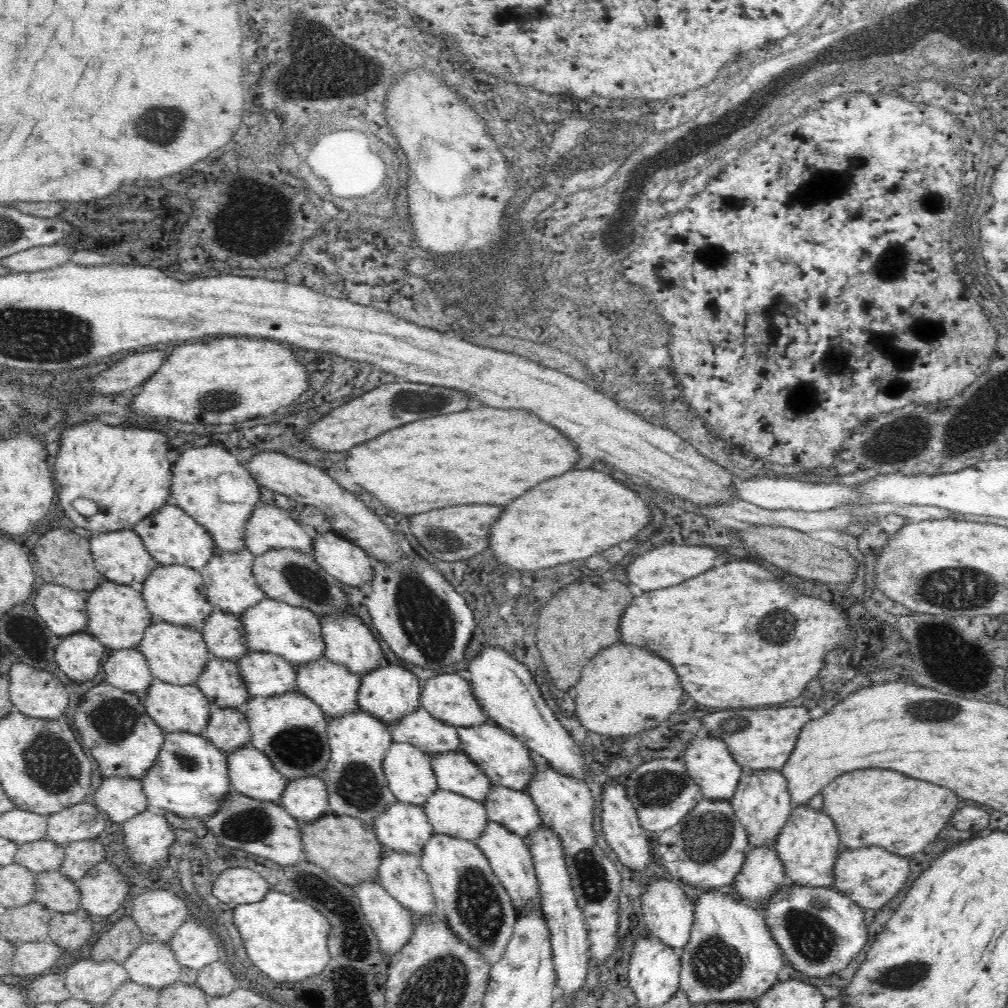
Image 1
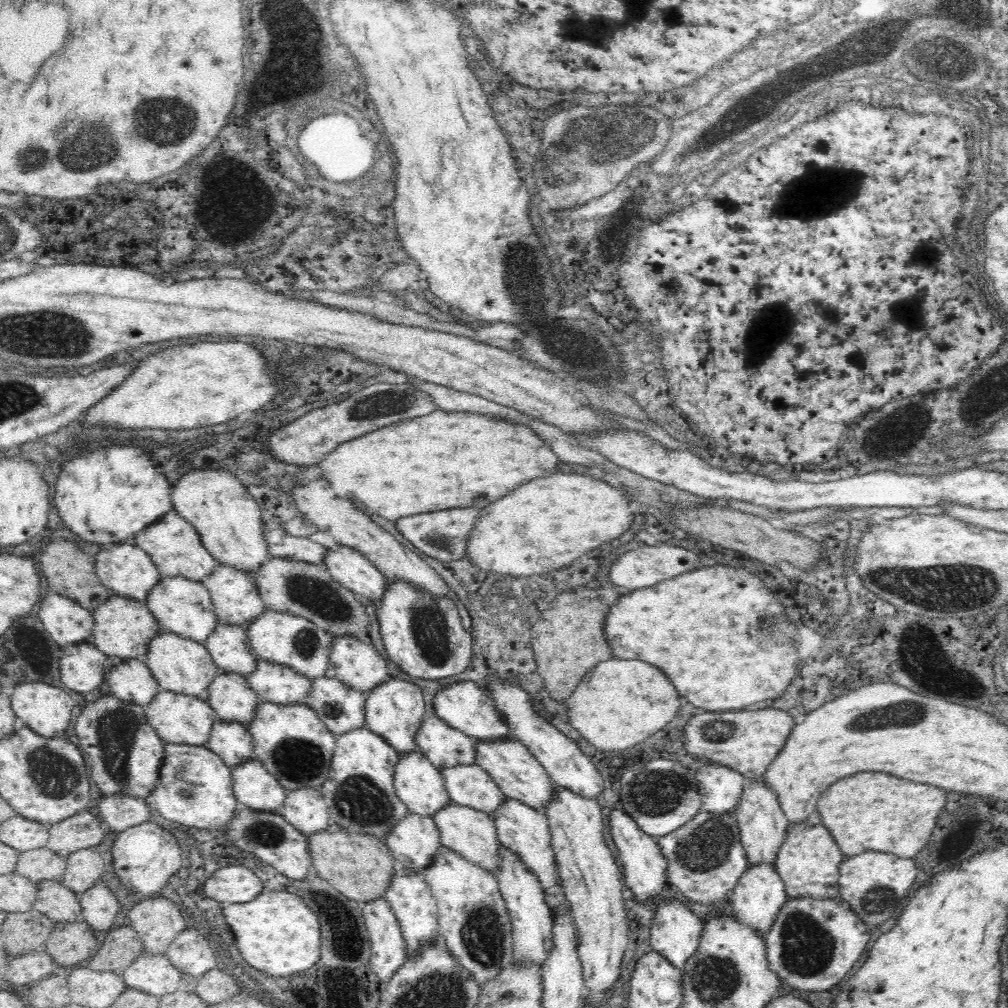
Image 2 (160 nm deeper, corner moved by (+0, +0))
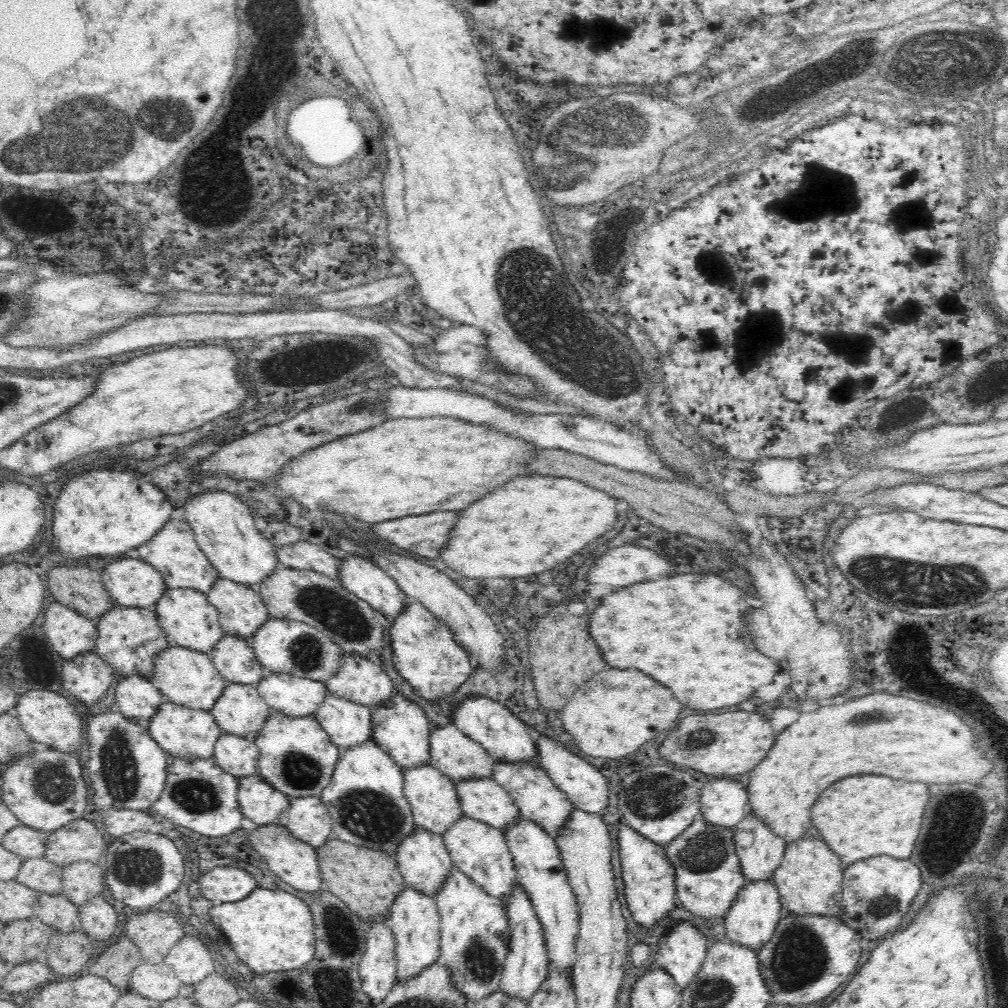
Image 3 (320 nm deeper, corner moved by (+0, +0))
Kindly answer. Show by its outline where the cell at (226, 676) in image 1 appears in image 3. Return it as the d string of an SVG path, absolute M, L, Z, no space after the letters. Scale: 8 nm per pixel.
M229 683L211 713L225 734L255 740L271 716L256 684Z

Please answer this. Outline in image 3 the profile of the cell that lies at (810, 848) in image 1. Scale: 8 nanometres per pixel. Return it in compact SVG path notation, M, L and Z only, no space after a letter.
M806 834L804 838L787 844L784 858L772 878L785 913L789 912L798 916L804 916L804 914L840 916L842 913L843 865L838 855L828 848L825 840L820 838L820 836L812 837Z

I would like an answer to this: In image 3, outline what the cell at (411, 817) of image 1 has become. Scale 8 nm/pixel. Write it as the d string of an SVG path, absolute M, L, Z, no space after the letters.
M419 827L410 836L404 838L395 857L398 868L404 877L405 886L433 898L452 870L453 862L443 837Z

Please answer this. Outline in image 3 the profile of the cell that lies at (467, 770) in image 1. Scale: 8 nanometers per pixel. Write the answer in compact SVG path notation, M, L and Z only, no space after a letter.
M492 776L478 780L468 778L454 785L463 816L479 820L502 831L508 830L512 824L518 822L520 809L504 787Z

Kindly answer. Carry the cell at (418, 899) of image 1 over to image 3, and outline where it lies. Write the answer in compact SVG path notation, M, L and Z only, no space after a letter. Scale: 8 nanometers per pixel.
M407 887L396 896L387 914L388 929L392 930L396 938L397 980L406 982L437 963L441 954L441 916L437 909L437 902L432 896L426 896Z

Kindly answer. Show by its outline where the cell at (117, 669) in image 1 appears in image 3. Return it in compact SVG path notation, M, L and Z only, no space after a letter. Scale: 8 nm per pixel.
M132 674L119 678L118 684L115 688L115 702L120 707L120 714L132 720L132 718L151 720L152 716L156 714L156 710L162 704L162 693L152 683L152 680L144 678L139 674Z

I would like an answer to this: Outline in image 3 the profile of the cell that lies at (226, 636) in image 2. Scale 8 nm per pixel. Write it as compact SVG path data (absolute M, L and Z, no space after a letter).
M224 636L209 653L218 672L230 683L258 684L263 668L251 643L239 636Z

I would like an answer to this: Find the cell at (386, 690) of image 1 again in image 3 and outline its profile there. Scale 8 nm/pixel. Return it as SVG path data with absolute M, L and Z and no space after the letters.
M398 691L394 692L390 700L372 707L372 740L403 770L429 764L430 734L429 718L425 710Z

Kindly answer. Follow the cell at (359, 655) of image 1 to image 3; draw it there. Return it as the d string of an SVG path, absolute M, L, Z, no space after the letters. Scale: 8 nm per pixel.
M344 653L338 672L325 683L326 688L332 696L370 707L380 706L395 692L392 680L381 666L380 661Z

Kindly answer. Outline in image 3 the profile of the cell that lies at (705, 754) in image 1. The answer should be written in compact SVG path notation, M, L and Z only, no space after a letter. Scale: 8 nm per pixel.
M727 776L705 780L700 792L699 817L708 824L735 828L750 812L747 788Z

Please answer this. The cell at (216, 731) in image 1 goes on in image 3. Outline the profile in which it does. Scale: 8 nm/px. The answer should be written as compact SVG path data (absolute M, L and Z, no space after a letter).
M225 733L222 735L214 746L213 758L217 765L239 778L257 774L260 751L254 740Z

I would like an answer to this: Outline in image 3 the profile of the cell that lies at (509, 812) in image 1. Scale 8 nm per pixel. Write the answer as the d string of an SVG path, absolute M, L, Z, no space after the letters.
M521 814L518 816L518 822L503 832L514 859L517 882L528 893L536 918L542 925L550 961L549 971L572 970L577 960L580 909L568 882L555 837L546 834L535 822L521 818Z

